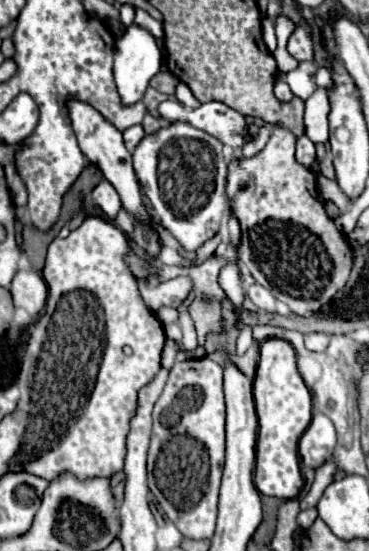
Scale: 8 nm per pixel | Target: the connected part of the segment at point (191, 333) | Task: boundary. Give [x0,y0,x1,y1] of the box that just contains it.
[179,306,197,350]

